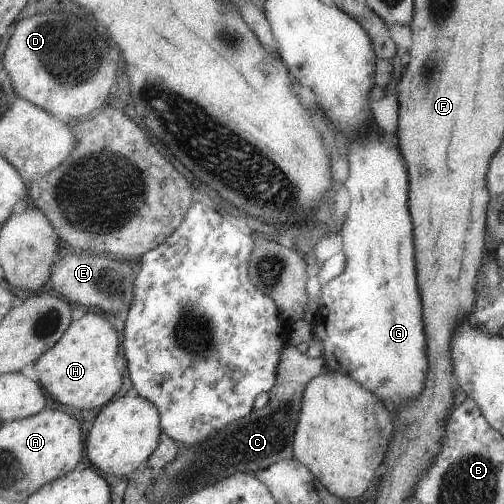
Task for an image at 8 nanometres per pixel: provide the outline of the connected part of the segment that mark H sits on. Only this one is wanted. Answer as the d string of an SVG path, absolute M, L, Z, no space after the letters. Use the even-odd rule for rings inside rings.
M91 309L80 320L75 320L63 339L45 352L35 364L39 371L39 382L57 402L83 410L107 406L111 398L121 390L125 382L125 366L121 360L121 338L106 313Z

